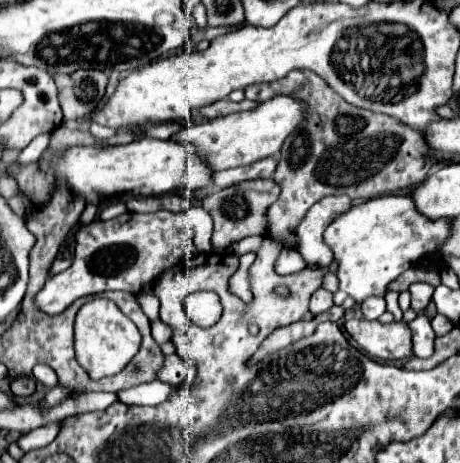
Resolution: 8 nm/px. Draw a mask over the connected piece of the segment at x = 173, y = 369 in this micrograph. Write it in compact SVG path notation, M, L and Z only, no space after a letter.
M166 355L164 367L160 369L158 379L164 383L180 387L180 385L196 379L196 367L190 361L180 359L180 355Z

